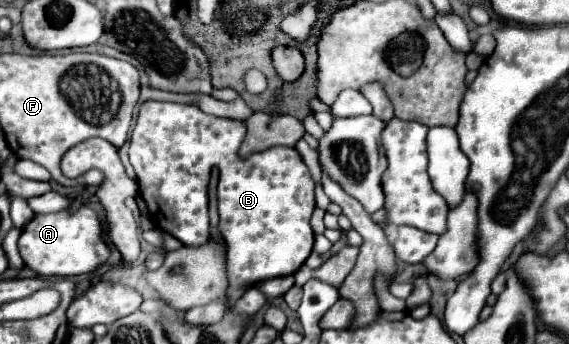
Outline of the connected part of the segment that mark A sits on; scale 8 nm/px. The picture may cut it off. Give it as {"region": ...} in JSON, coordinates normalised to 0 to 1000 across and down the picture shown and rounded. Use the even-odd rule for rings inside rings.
{"region":[[[142,599],[128,622],[121,622],[121,610],[107,610],[97,622],[62,622],[62,634],[37,669],[33,738],[40,750],[40,767],[69,802],[153,797],[178,773],[195,738],[195,715],[178,692],[178,674],[181,669],[174,628],[149,599]]]}

